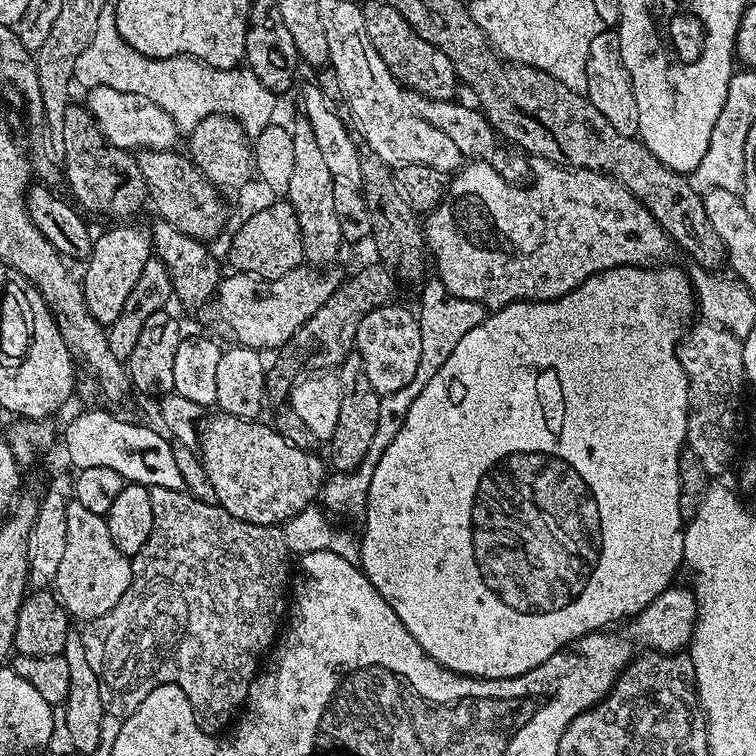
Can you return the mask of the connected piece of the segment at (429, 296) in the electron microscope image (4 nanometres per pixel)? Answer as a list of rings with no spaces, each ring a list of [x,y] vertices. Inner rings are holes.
[[[438,278],[429,279],[422,287],[420,298],[420,308],[418,307],[419,332],[421,333],[421,357],[418,358],[418,370],[414,370],[414,378],[402,386],[402,390],[396,390],[394,394],[382,396],[378,406],[378,430],[374,430],[374,442],[370,442],[370,450],[366,450],[366,458],[358,462],[354,471],[347,473],[346,478],[336,478],[340,480],[325,479],[324,487],[321,488],[318,497],[319,503],[325,512],[333,517],[345,516],[352,520],[363,517],[364,511],[368,509],[368,495],[370,494],[370,478],[374,478],[374,468],[378,466],[378,458],[394,442],[394,434],[402,426],[414,398],[438,374],[442,362],[450,358],[451,351],[462,340],[462,336],[468,334],[474,326],[478,326],[484,320],[486,309],[483,304],[471,302],[470,299],[458,298],[457,295],[450,294],[445,288],[445,284]]]

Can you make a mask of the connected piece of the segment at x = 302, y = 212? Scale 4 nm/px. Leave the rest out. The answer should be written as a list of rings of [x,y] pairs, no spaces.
[[[297,118],[291,122],[290,129],[294,140],[295,161],[286,199],[298,218],[305,261],[312,266],[328,266],[339,254],[340,244],[342,245],[338,218],[334,215],[334,186],[337,181],[333,180],[326,167],[326,158],[318,147],[318,138],[314,138],[310,122]]]

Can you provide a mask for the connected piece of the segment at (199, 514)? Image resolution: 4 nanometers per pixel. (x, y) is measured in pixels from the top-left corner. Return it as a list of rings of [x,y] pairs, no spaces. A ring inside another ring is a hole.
[[[151,489],[150,510],[154,513],[154,526],[150,526],[150,538],[146,538],[146,546],[142,546],[142,550],[138,550],[138,554],[131,557],[132,581],[126,594],[122,594],[114,610],[87,621],[83,625],[84,632],[79,633],[82,646],[86,650],[86,662],[90,662],[90,666],[94,666],[94,674],[98,674],[102,706],[109,717],[128,716],[134,710],[138,710],[142,698],[146,698],[150,690],[163,684],[176,684],[184,691],[186,698],[190,698],[194,718],[202,731],[220,734],[233,723],[234,717],[243,709],[244,702],[248,698],[248,688],[261,667],[262,657],[277,639],[278,629],[286,616],[286,597],[290,592],[290,568],[288,572],[290,553],[284,541],[284,530],[283,527],[271,524],[242,522],[242,518],[234,518],[219,504],[202,502],[187,491]]]

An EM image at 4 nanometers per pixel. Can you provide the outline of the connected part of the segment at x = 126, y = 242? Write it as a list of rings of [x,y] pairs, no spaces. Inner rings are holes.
[[[120,222],[117,228],[109,232],[97,235],[92,242],[92,253],[88,255],[83,265],[84,276],[82,275],[82,287],[86,306],[94,319],[105,326],[114,323],[118,314],[125,305],[130,290],[141,277],[143,266],[154,256],[152,247],[151,227],[143,228],[140,224],[128,224],[132,222]]]

